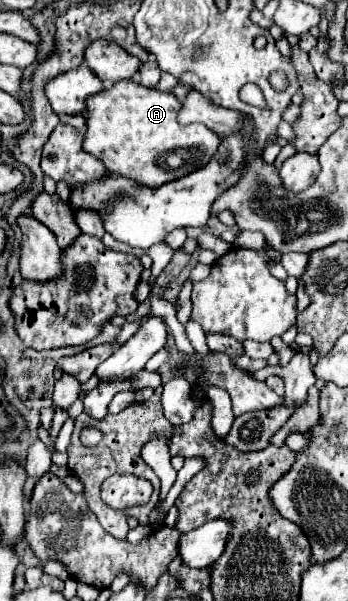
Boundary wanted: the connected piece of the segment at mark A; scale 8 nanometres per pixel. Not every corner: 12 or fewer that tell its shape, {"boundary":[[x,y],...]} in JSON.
{"boundary":[[133,80],[87,98],[83,148],[157,188],[221,138],[181,126],[171,92]]}

